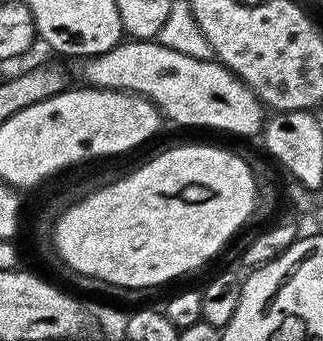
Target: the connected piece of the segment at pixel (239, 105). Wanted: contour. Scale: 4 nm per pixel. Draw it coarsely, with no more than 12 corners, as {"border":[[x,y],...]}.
{"border":[[160,40],[88,58],[86,86],[166,122],[260,134],[267,113],[216,59]]}

